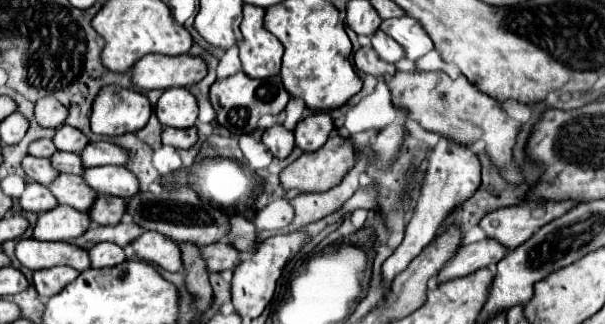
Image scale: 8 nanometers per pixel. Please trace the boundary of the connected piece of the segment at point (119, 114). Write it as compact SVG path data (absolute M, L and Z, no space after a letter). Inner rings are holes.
M119 85L103 87L93 101L91 129L97 135L123 135L145 127L151 115L149 99Z

